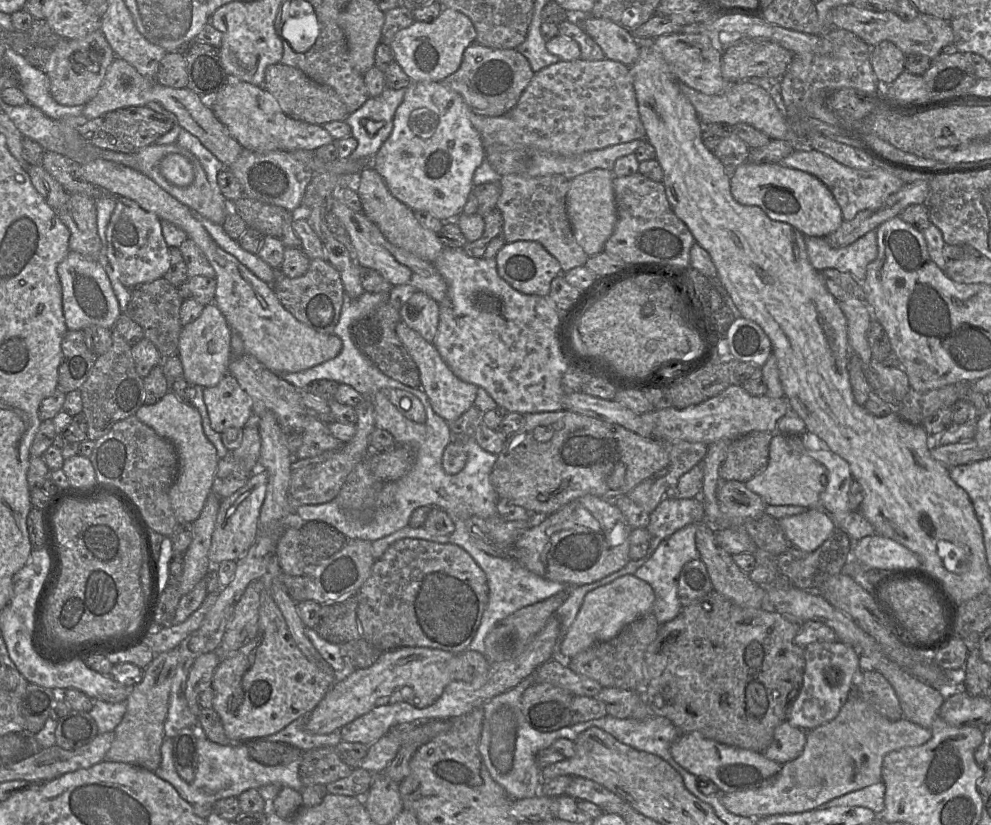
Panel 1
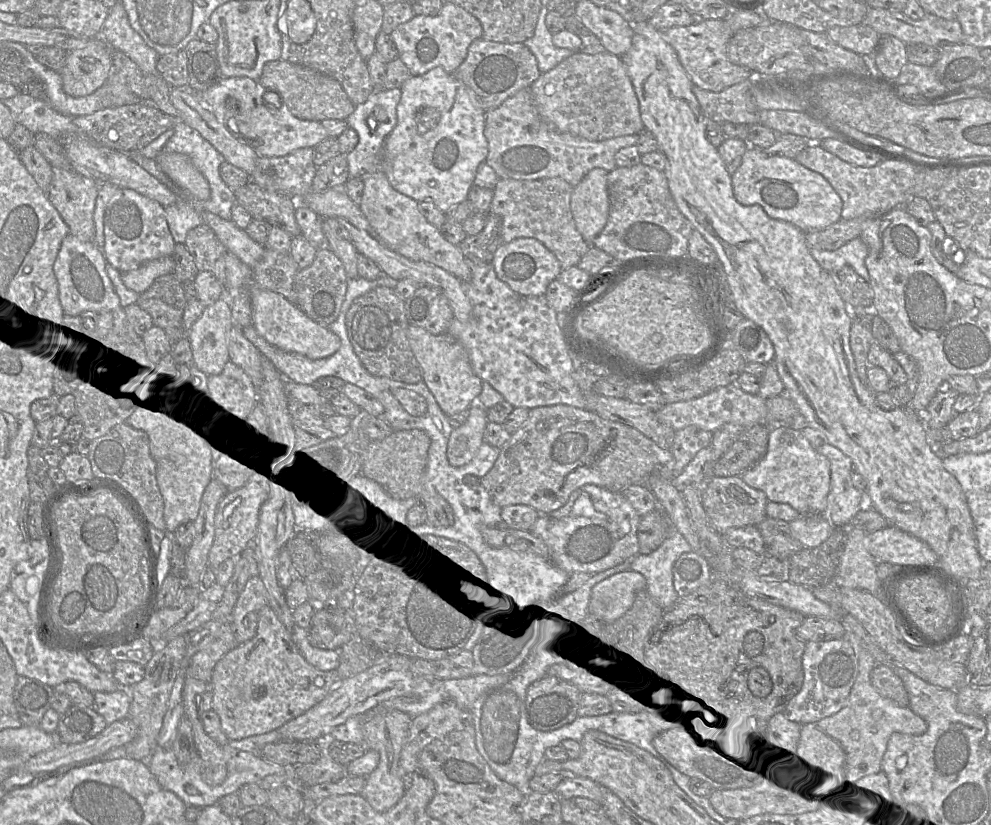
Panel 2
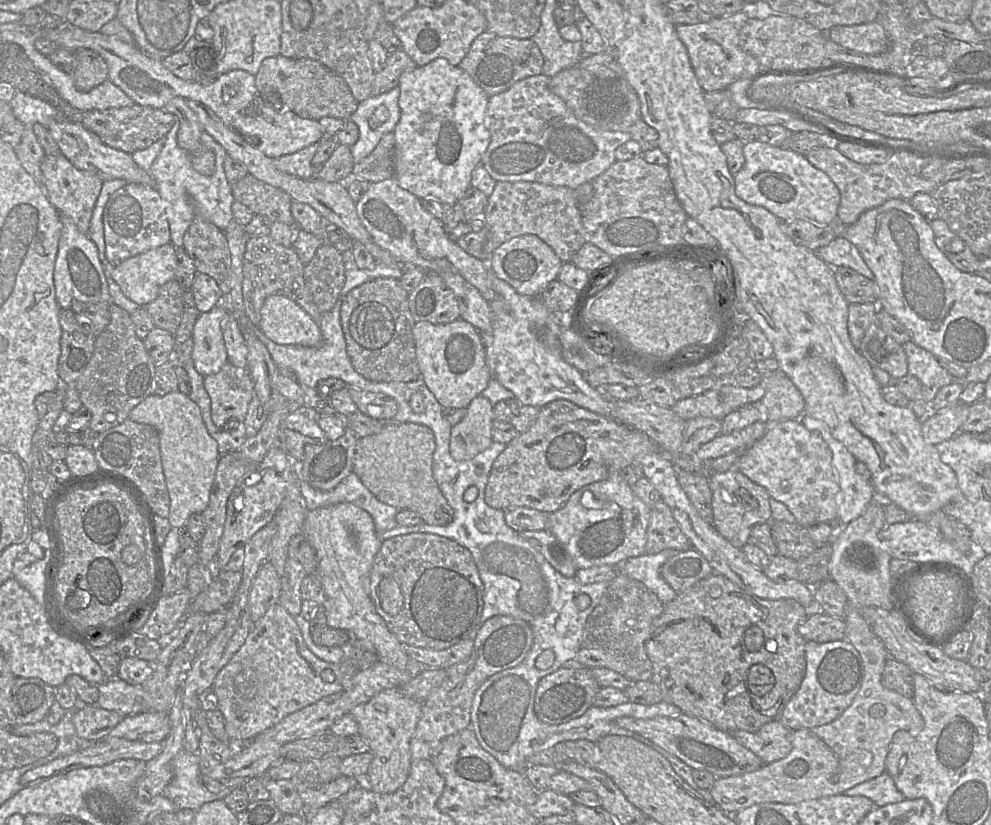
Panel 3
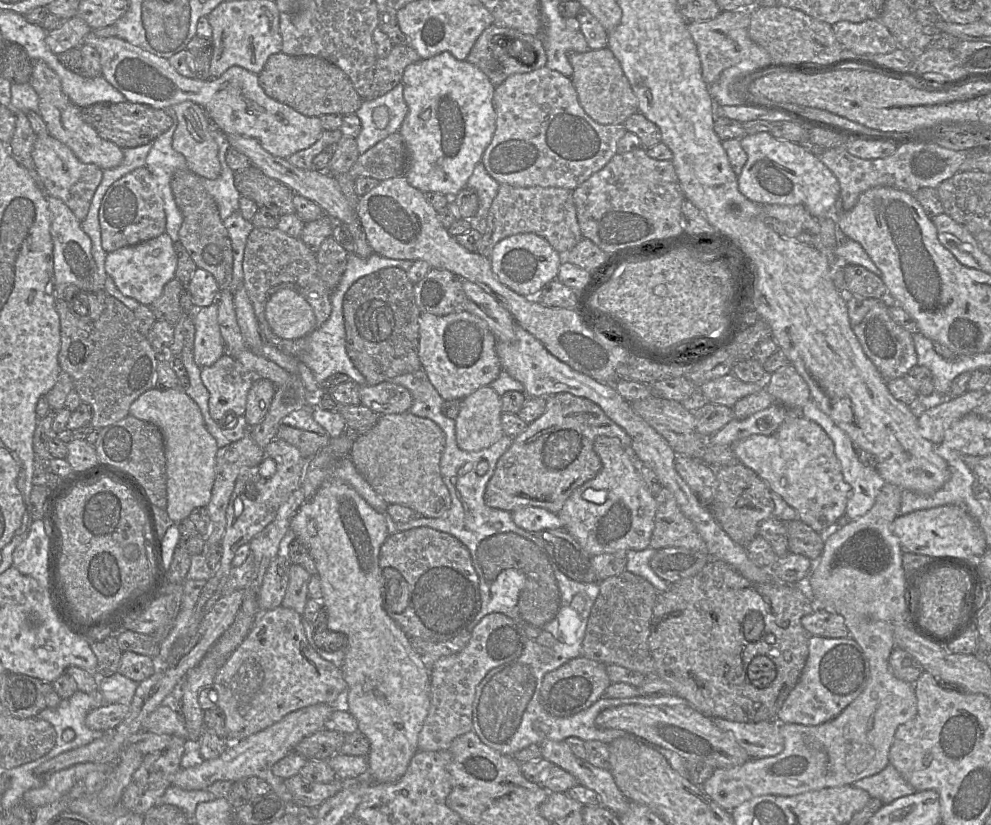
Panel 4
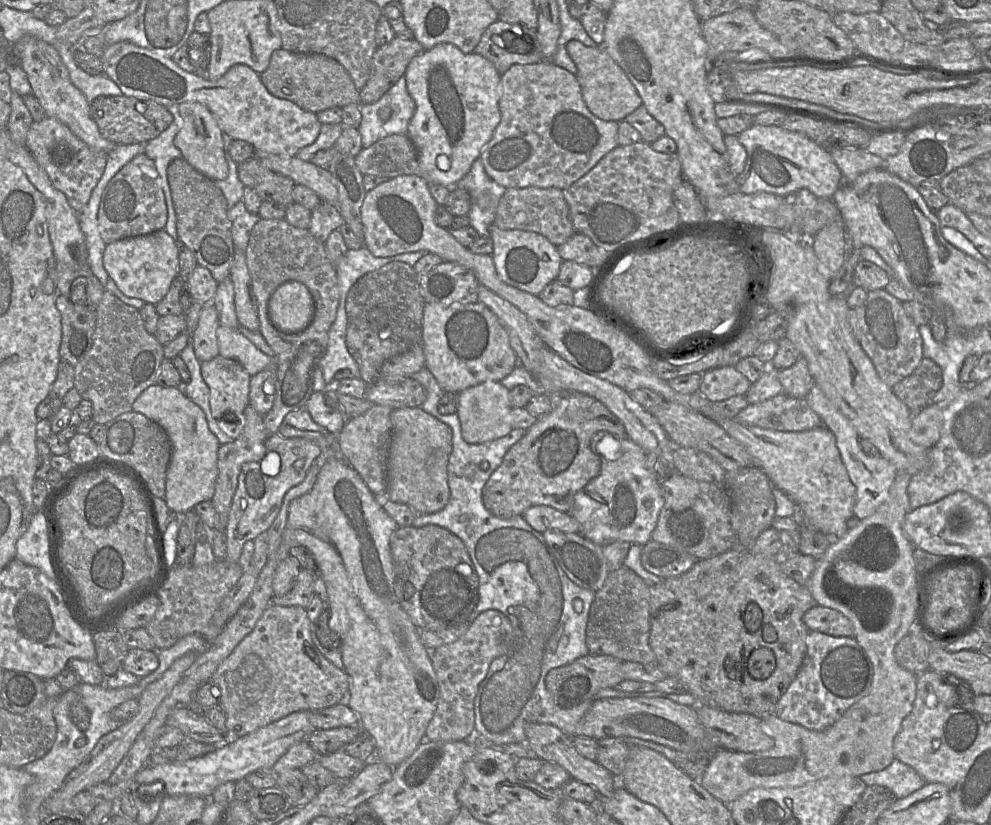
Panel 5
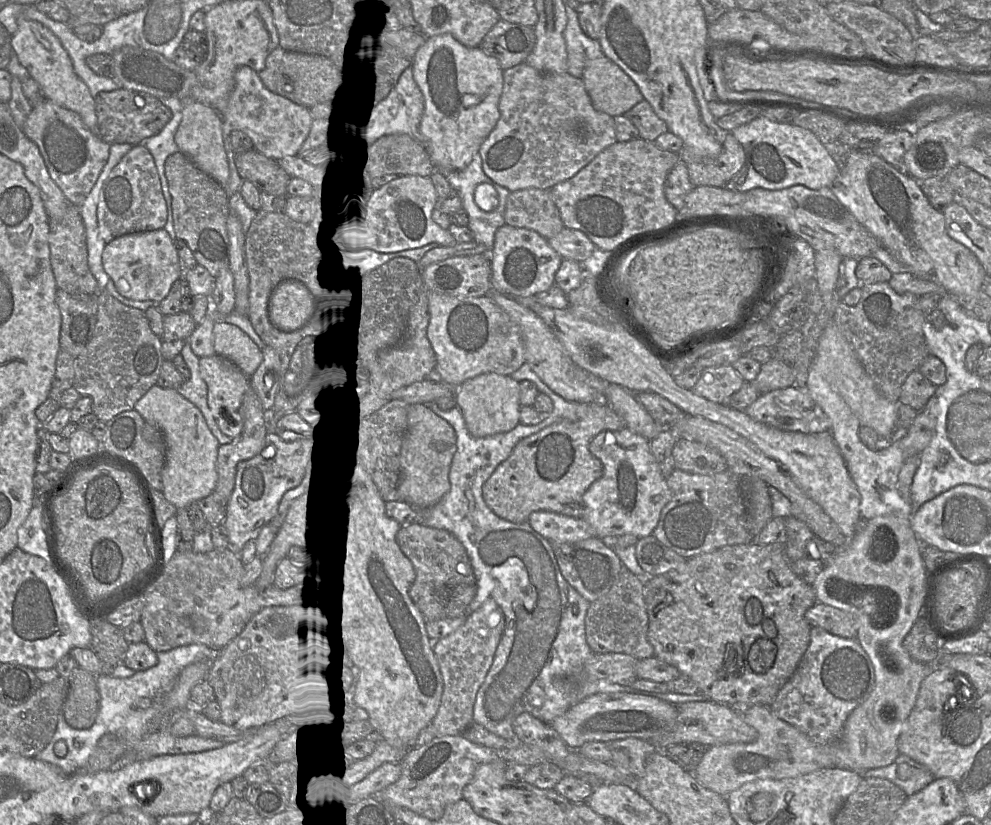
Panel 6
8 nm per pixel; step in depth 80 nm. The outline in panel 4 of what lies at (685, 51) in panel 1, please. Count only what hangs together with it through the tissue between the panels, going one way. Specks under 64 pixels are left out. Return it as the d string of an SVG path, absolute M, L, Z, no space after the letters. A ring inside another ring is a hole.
M740 6L735 10L721 11L720 14L710 20L688 22L688 30L696 44L701 62L702 77L709 86L716 82L722 72L744 60L750 60L756 64L751 70L755 70L772 61L765 49L756 44L748 34L752 6Z

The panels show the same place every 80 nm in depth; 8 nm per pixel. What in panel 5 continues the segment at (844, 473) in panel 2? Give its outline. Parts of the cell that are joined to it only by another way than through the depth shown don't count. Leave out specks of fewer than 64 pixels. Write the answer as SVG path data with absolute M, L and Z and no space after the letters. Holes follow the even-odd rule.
M814 384L806 397L808 406L821 418L822 423L835 436L836 445L849 478L856 487L854 516L864 519L875 513L888 496L889 488L894 482L898 470L889 460L879 456L869 456L863 452L859 443L859 435L850 422Z

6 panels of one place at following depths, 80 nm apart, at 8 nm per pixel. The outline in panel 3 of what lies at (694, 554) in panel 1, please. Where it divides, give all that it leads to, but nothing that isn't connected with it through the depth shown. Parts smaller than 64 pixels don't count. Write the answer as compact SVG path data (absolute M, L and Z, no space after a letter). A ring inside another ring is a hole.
M665 549L655 554L645 553L628 558L622 561L622 573L620 574L642 582L666 605L675 599L677 593L662 577L661 568L677 552L673 549Z

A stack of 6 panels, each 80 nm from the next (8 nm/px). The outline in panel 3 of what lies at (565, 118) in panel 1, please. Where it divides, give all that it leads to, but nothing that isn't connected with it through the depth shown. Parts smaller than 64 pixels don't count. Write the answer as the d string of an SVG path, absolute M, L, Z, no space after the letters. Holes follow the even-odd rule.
M617 63L617 77L611 81L600 81L592 73L575 65L565 69L551 77L549 83L550 90L560 97L580 120L601 130L629 132L630 127L641 118L639 98L625 78L621 68Z

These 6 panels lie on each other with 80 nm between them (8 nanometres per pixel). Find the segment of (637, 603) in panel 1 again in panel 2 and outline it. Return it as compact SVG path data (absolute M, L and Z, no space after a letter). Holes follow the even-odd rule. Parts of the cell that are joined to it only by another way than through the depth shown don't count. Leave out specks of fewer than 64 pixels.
M631 570L599 582L590 595L592 618L614 624L631 608L637 593L646 590L646 585L644 576Z

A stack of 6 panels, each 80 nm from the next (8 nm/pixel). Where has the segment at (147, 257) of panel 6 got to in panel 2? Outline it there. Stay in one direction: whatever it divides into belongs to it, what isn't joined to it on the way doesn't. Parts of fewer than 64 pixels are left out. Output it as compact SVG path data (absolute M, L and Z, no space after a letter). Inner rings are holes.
M171 255L148 261L137 269L122 273L121 280L128 290L141 295L158 278L171 274L173 270L174 261Z

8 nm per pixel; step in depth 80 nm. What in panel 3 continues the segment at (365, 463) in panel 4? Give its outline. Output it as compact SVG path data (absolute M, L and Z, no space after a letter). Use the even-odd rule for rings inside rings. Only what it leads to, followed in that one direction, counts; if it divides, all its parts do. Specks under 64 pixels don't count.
M388 421L378 434L359 439L353 472L381 502L399 510L413 510L426 524L445 526L453 519L453 509L433 476L435 448L435 436L429 427L417 423Z

